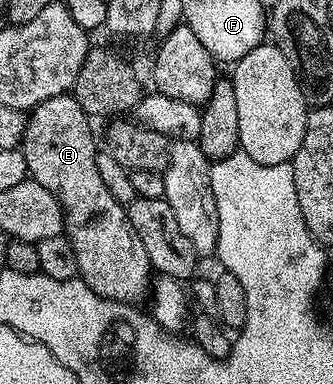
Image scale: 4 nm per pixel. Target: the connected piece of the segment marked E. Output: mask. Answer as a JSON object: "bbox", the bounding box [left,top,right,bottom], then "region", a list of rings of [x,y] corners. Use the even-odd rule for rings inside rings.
{"bbox":[21,93,153,304],"region":[[[74,93],[53,96],[39,103],[26,115],[27,126],[23,129],[21,149],[25,156],[25,164],[30,181],[41,184],[41,188],[49,188],[63,209],[63,224],[66,237],[73,244],[73,253],[77,255],[78,277],[97,296],[108,302],[124,304],[138,303],[138,298],[146,299],[153,286],[151,261],[145,252],[145,244],[137,236],[137,232],[127,222],[125,206],[113,198],[98,172],[97,146],[95,134],[91,131],[92,119],[81,108]]]}

